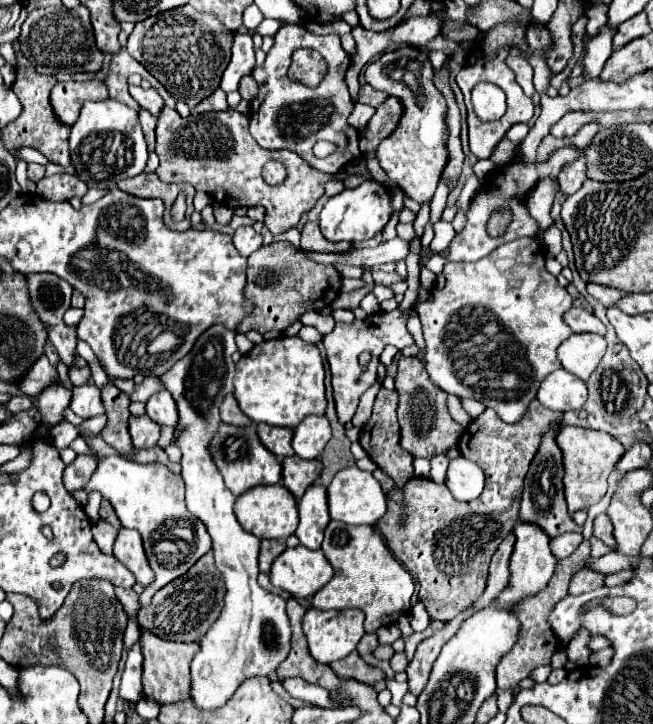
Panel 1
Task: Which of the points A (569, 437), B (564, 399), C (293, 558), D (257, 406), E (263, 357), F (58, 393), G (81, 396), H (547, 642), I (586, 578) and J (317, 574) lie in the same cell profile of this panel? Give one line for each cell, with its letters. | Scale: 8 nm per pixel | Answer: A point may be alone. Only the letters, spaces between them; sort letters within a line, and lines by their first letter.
A
B
C J
D E
F
G
H
I

